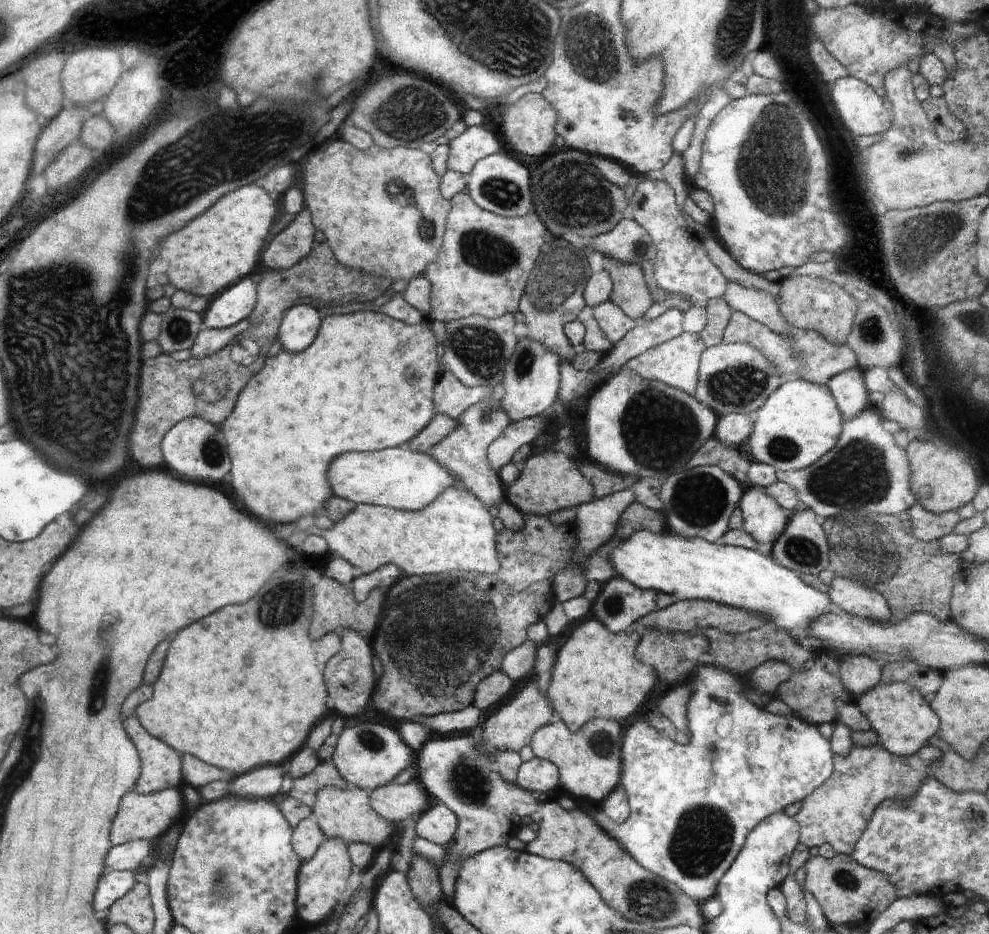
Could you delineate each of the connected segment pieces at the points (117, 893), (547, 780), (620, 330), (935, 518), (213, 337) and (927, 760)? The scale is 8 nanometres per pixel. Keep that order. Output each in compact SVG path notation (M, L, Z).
M108 872L100 880L100 892L96 894L96 910L108 910L120 898L124 898L136 886L136 872Z
M535 756L519 766L516 784L530 792L554 791L560 783L559 768L552 761Z
M610 299L601 305L596 305L592 310L593 317L611 340L613 346L638 324L637 320L631 319Z
M916 502L906 515L910 515L915 528L915 535L923 541L939 541L944 535L953 532L954 527L961 521L958 511L933 513L927 511Z
M251 318L242 319L234 327L223 329L206 329L197 334L195 343L191 346L192 358L204 360L205 358L216 355L224 347L235 342L236 336L240 336L248 327L251 326Z
M882 744L853 745L847 755L836 760L836 776L832 776L824 788L816 788L816 792L812 791L803 799L802 809L794 817L803 828L801 841L813 852L826 843L838 853L850 854L880 802L898 796L912 796L924 778L930 776L926 770L930 770L931 764L939 758L942 758L942 752L934 746L924 747L916 755L902 758L888 752Z

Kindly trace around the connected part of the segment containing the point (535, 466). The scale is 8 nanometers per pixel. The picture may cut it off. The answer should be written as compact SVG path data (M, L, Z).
M552 449L534 452L524 463L521 474L511 485L505 486L506 500L522 514L550 516L552 513L591 501L590 481L572 464L572 460Z

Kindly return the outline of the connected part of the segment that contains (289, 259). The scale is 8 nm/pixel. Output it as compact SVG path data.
M304 207L284 229L276 233L273 240L270 241L268 252L264 252L264 270L279 272L295 267L303 259L311 254L315 240L315 225L312 224L311 214Z

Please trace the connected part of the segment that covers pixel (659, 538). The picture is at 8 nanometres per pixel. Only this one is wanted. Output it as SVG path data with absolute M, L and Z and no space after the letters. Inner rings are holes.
M642 529L611 551L610 559L615 576L631 581L641 589L666 593L680 601L714 601L764 615L777 629L792 632L798 628L797 638L814 637L809 626L819 616L832 611L828 608L831 598L826 593L814 590L813 586L804 584L802 578L796 578L797 574L791 569L749 548L711 543L672 532L652 534L650 530Z

